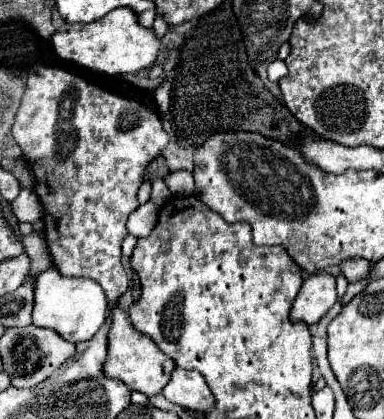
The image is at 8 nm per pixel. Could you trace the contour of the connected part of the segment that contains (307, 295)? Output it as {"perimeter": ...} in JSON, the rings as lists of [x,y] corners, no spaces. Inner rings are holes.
{"perimeter":[[[329,273],[309,275],[291,305],[291,321],[303,321],[307,325],[313,325],[327,313],[327,309],[333,307],[335,301],[335,277]]]}

